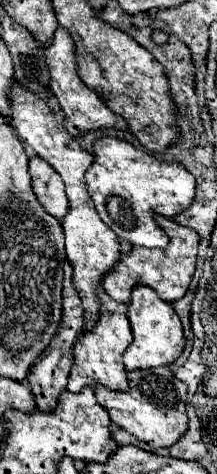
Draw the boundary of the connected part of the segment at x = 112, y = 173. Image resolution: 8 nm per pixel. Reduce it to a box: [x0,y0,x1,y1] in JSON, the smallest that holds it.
[86,137,196,249]

